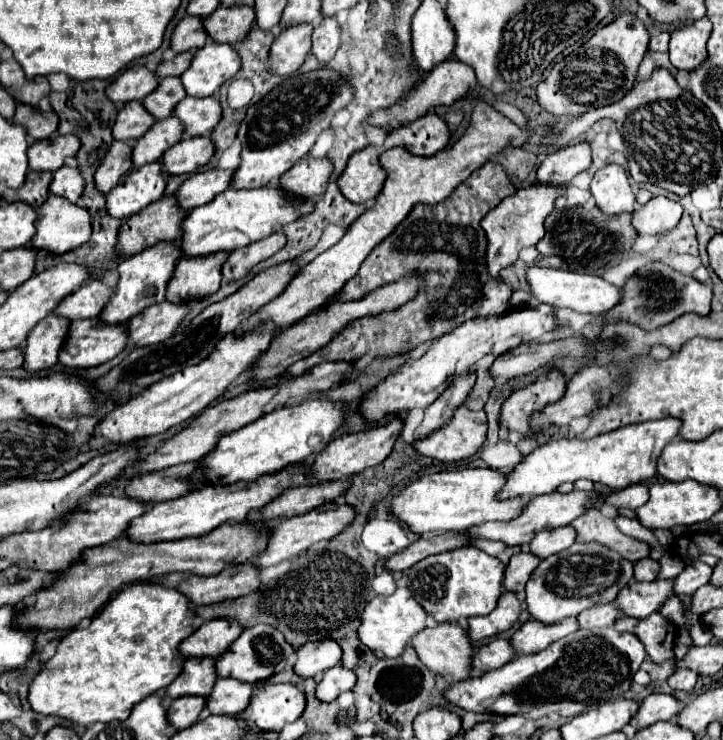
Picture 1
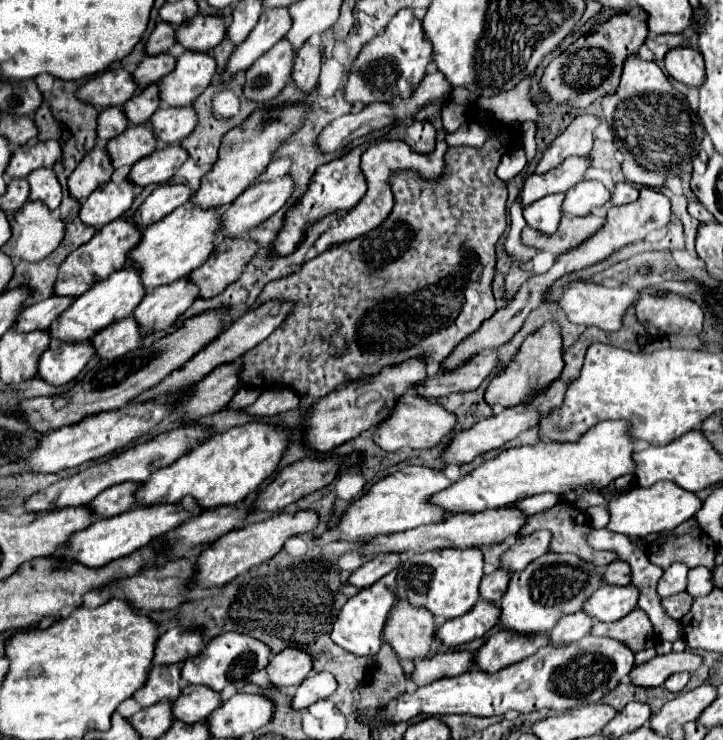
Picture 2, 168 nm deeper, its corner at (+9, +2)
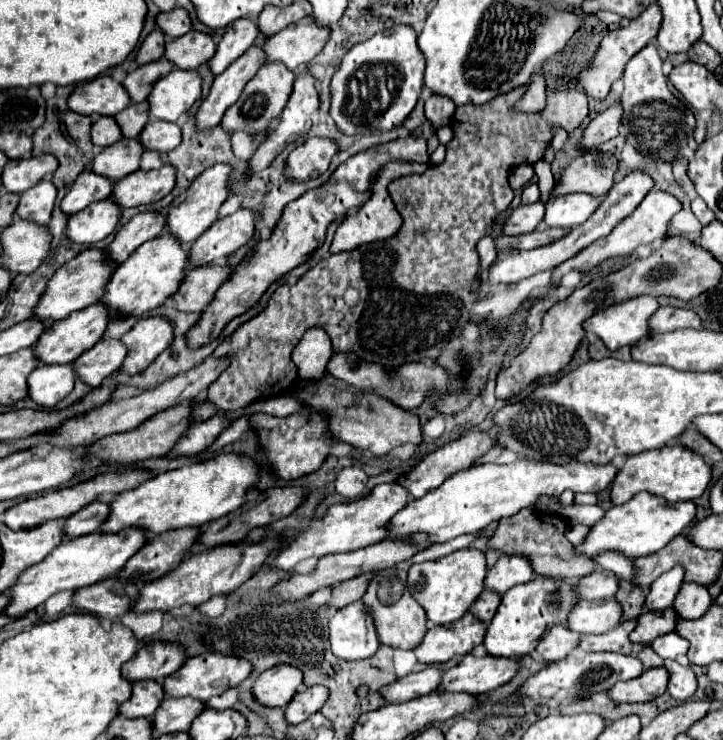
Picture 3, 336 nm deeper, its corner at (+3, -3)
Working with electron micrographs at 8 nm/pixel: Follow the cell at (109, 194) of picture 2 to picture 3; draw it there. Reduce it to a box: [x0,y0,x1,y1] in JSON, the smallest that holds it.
[68,199,120,243]

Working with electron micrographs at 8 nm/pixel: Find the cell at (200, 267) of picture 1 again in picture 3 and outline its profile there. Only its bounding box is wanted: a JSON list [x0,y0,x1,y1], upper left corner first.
[120,315,172,375]

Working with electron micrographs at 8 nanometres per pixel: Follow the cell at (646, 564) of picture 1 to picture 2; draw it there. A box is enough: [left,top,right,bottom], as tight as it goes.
[602,560,630,586]

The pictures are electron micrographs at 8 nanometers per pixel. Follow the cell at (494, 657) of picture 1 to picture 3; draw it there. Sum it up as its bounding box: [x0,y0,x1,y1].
[382,665,440,703]

